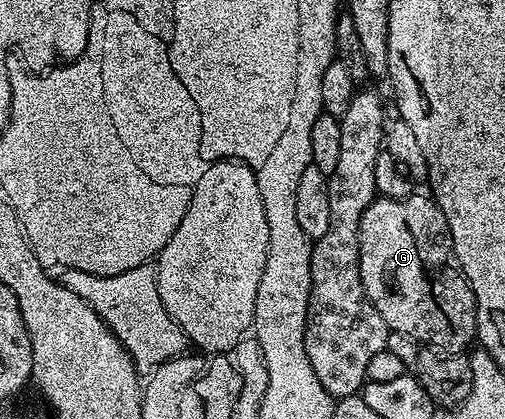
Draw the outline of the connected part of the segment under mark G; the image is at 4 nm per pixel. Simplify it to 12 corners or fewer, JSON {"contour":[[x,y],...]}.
{"contour":[[376,197],[360,279],[391,331],[447,353],[478,310],[433,198]]}

